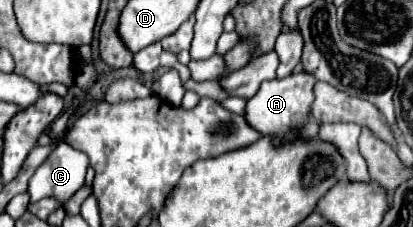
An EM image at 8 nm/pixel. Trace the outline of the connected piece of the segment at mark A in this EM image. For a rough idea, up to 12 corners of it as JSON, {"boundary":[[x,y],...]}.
{"boundary":[[314,73],[264,81],[246,119],[284,139],[308,123]]}

